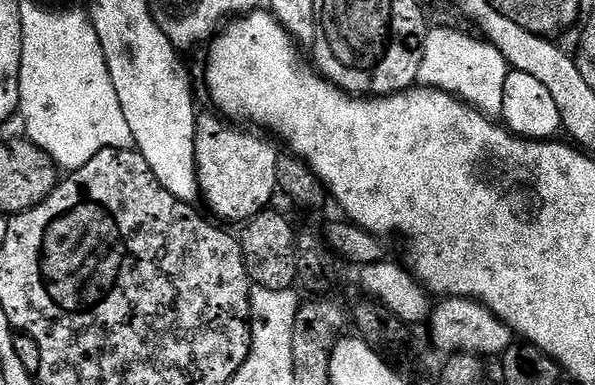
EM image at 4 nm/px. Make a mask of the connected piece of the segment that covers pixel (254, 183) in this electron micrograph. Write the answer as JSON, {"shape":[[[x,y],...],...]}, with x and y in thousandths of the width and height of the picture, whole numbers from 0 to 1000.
{"shape":[[[336,294],[329,304],[329,457],[336,473],[336,517],[365,558],[365,564],[361,561],[365,571],[378,569],[378,574],[370,574],[378,582],[408,584],[418,569],[452,545],[459,535],[457,514],[466,514],[467,384],[455,371],[455,366],[459,369],[455,358],[445,356],[442,348],[437,348],[439,353],[415,351],[410,343],[415,338],[392,325],[368,296],[355,296]]]}

